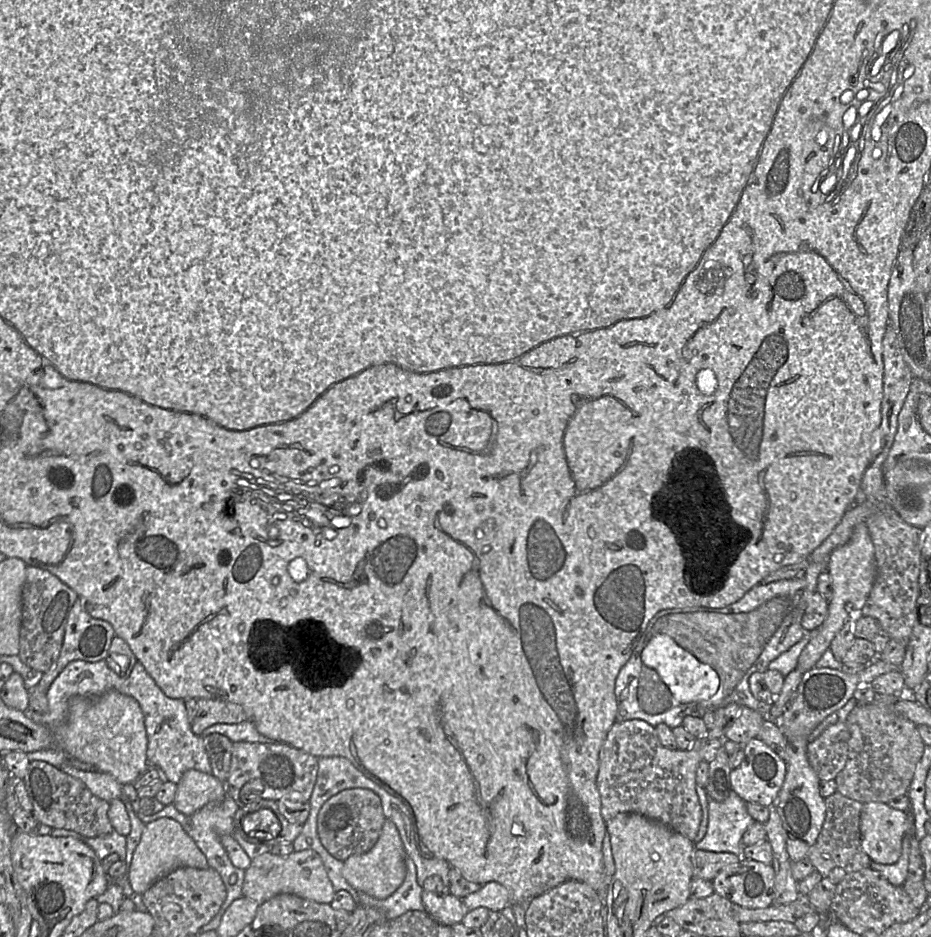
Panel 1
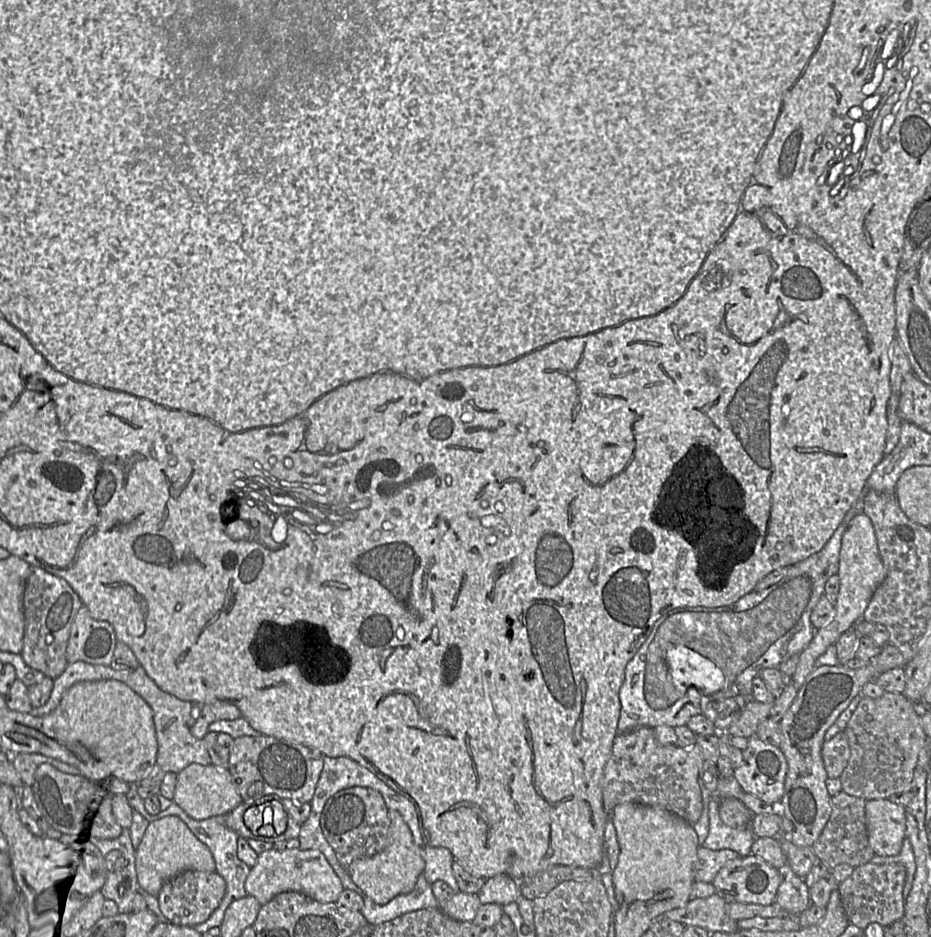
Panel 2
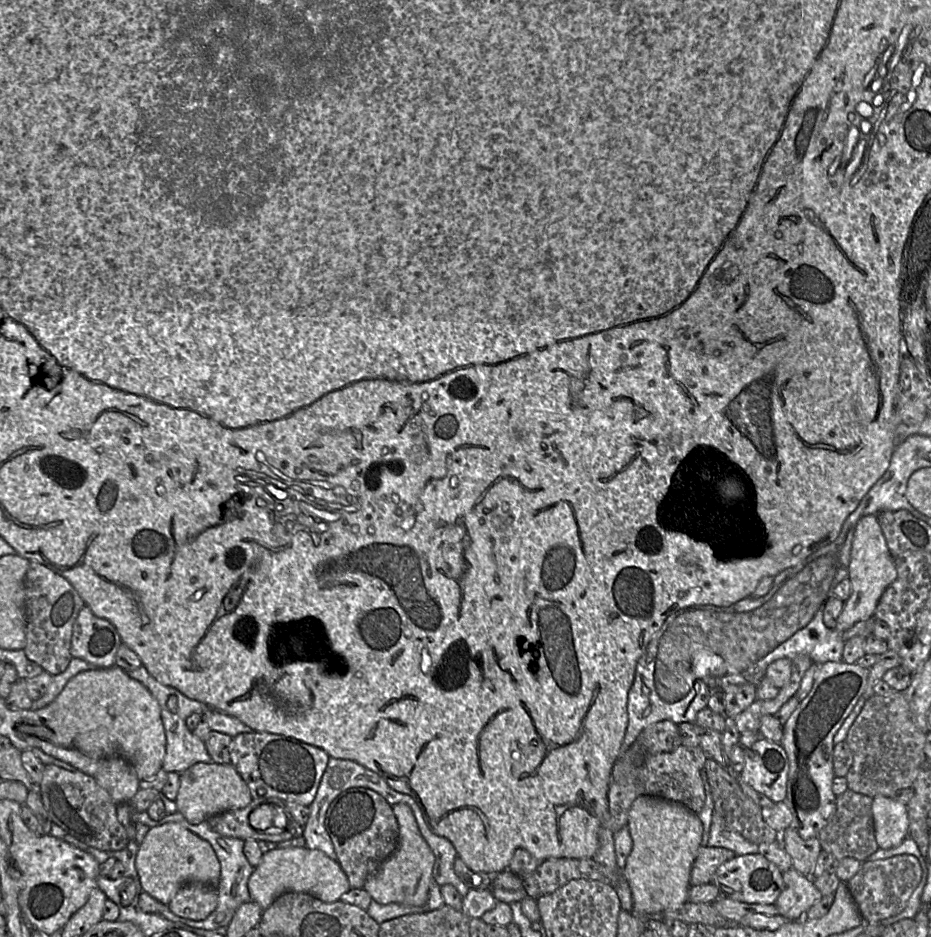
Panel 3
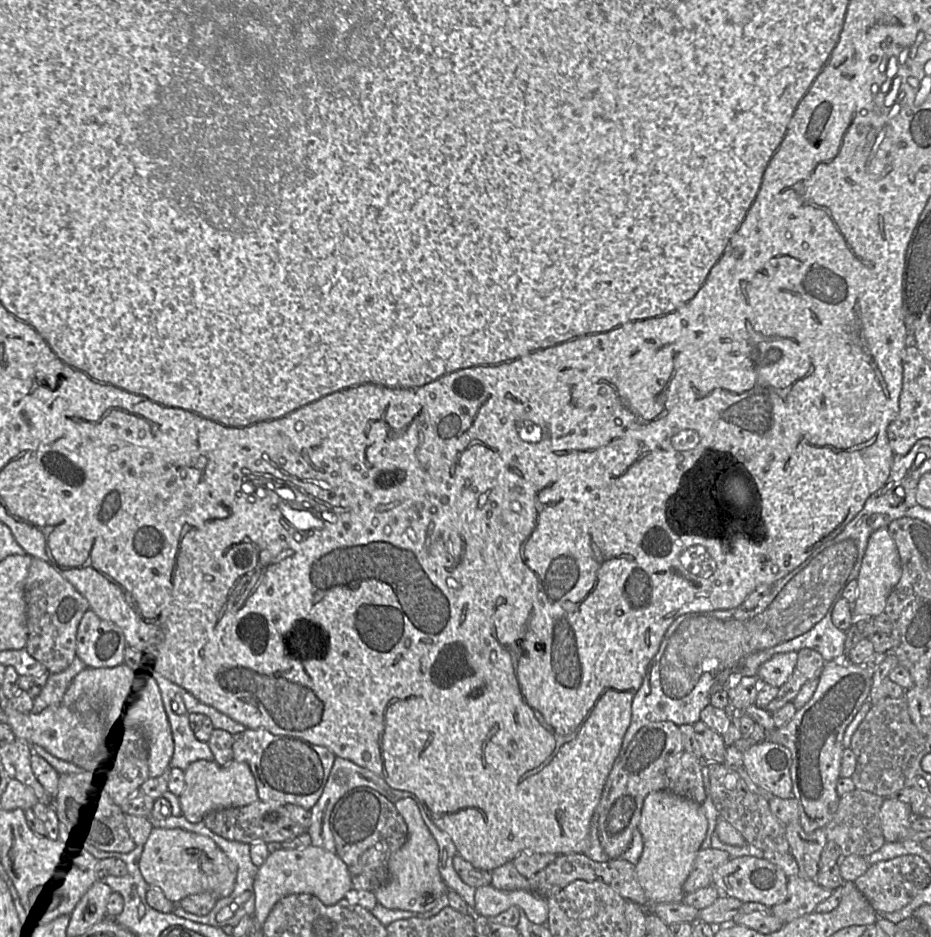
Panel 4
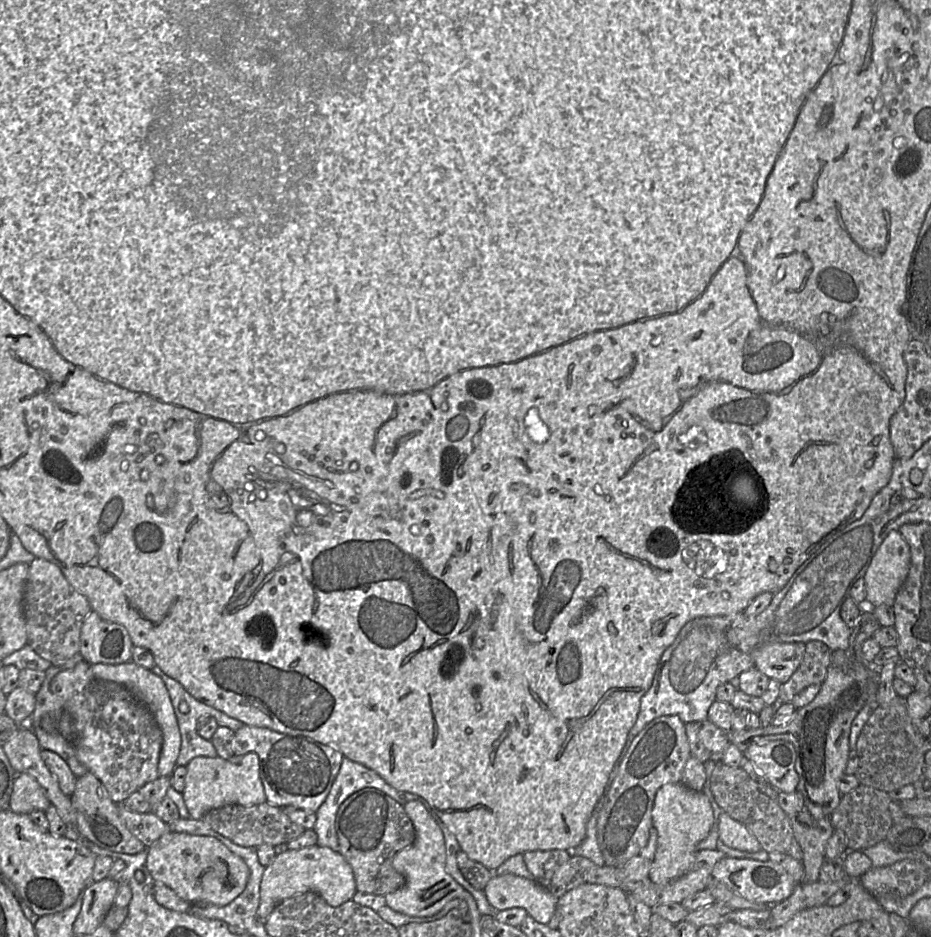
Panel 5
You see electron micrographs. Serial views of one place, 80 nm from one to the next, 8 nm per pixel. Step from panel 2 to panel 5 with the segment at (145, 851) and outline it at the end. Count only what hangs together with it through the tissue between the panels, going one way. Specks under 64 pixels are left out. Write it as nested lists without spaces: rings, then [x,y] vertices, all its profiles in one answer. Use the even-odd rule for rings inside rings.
[[[168,832],[147,848],[146,867],[155,882],[172,889],[178,897],[192,904],[225,906],[245,889],[250,870],[242,858],[210,836],[195,836],[182,832]]]

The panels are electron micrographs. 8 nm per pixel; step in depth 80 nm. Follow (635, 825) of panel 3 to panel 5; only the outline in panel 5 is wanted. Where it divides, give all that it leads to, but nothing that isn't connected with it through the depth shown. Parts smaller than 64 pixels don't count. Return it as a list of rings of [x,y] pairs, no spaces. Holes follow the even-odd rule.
[[[680,782],[668,783],[659,788],[652,810],[657,843],[649,871],[650,880],[665,885],[685,874],[695,860],[697,845],[708,836],[713,822],[711,802],[702,791],[691,790]]]

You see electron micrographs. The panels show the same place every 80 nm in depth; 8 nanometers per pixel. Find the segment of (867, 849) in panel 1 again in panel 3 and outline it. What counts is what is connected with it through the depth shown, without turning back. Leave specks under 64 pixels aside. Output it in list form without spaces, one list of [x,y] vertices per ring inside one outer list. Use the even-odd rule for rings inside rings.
[[[874,797],[872,803],[875,837],[880,849],[898,846],[908,837],[907,805],[890,797]]]

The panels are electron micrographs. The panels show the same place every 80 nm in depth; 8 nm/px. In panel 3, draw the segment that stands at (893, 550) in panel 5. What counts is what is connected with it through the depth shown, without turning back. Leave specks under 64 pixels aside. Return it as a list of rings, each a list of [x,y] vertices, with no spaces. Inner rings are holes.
[[[867,515],[862,517],[855,528],[849,563],[848,579],[851,582],[851,595],[844,602],[835,629],[843,633],[856,622],[873,618],[883,592],[896,578],[897,570],[877,516]]]

